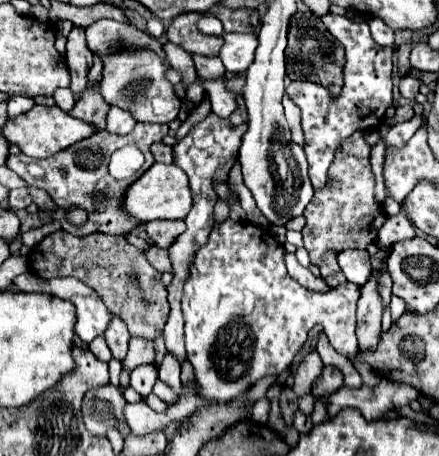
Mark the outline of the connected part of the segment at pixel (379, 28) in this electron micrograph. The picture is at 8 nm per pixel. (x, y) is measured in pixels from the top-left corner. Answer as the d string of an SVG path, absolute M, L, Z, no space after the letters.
M368 17L366 21L368 21L370 33L378 45L394 47L394 31L388 29L388 25L384 25L384 21L380 17Z

